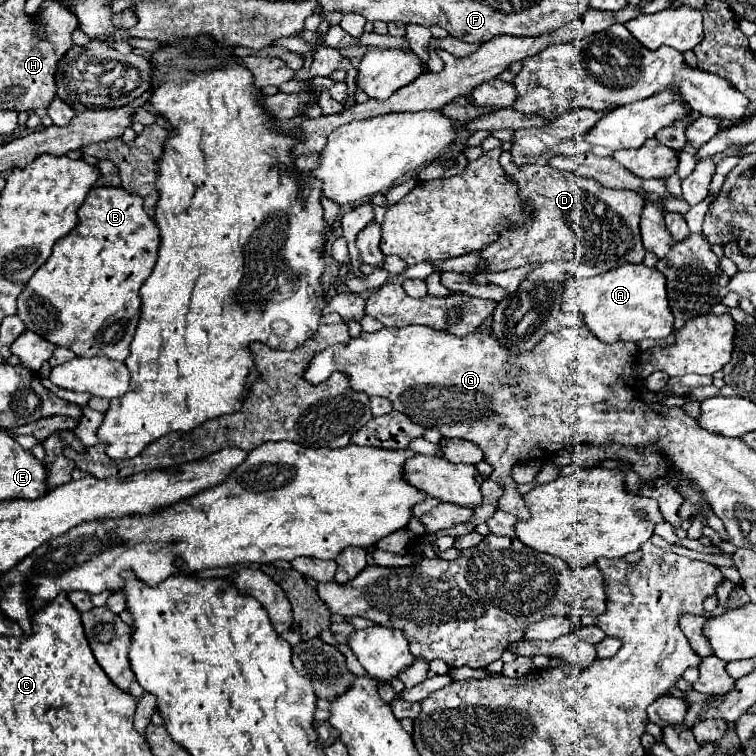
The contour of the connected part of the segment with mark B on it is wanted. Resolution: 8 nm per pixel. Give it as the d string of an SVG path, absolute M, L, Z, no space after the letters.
M92 188L78 210L80 222L76 228L54 244L52 256L26 282L18 296L18 316L28 330L46 338L54 346L70 348L76 356L106 356L124 360L140 318L140 286L150 276L158 258L158 226L148 218L138 194L124 188Z

